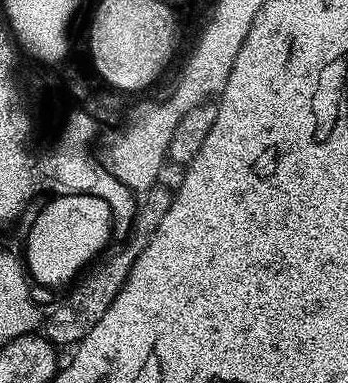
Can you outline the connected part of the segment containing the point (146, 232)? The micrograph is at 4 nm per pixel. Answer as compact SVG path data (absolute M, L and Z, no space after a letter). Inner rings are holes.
M155 185L141 196L138 212L134 215L134 224L126 240L117 245L110 245L92 263L88 270L67 290L66 300L47 314L44 319L44 334L59 349L73 348L86 336L88 329L108 313L108 305L116 301L116 293L128 281L128 273L132 273L132 265L136 265L136 257L144 253L144 245L152 241L152 233L156 233L156 225L164 221L164 213L168 213L168 205L172 202L171 188ZM118 246L118 247L115 247Z

